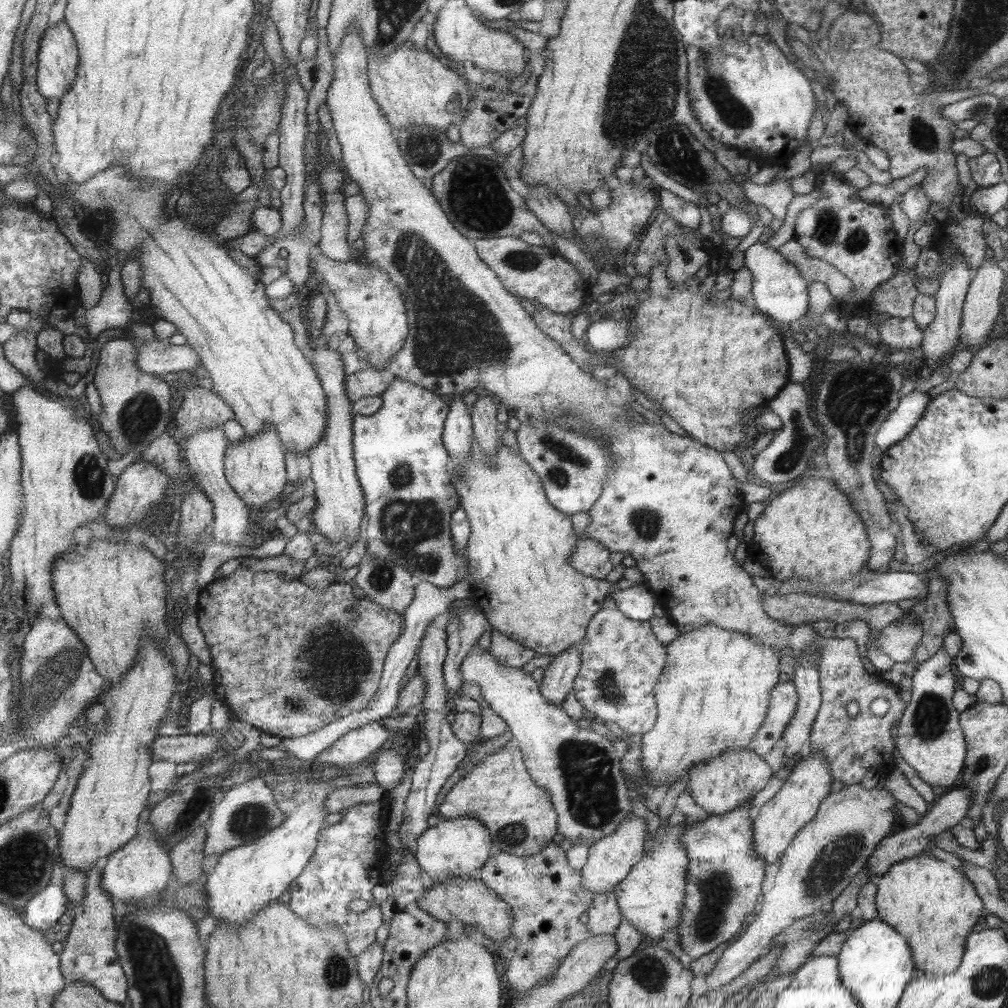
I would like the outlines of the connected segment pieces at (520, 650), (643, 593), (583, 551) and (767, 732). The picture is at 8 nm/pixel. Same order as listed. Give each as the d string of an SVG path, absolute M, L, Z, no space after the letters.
M497 629L491 631L488 653L493 656L499 665L516 669L537 656L533 650L527 649L525 645L505 637Z
M646 584L611 590L609 597L615 601L619 612L624 613L631 620L648 621L654 616L653 608L656 600Z
M591 538L579 539L579 546L571 551L570 564L587 576L604 579L614 567L609 561L609 549Z
M778 682L770 691L770 703L766 719L759 727L753 741L748 745L748 750L763 757L773 746L781 740L783 730L794 716L798 704L798 697L793 684Z

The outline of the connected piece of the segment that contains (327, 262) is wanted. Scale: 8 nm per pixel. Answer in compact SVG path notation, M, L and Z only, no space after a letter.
M316 244L312 247L313 263L315 263L315 271L321 273L323 283L328 288L328 295L333 305L340 309L348 319L347 331L348 336L355 342L355 348L362 352L363 364L371 365L377 370L385 370L387 361L395 358L395 355L401 351L403 344L409 336L409 320L406 317L406 305L399 289L387 277L385 272L380 272L372 266L360 263L357 259L351 260L349 263L331 261L329 257L318 253Z

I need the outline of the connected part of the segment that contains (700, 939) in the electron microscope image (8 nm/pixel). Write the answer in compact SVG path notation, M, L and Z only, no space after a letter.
M749 802L726 815L708 816L702 822L683 831L683 845L690 866L687 866L686 898L682 910L682 922L677 926L679 946L690 961L697 961L729 940L745 920L757 896L761 894L761 882L765 876L765 863L755 855L754 833L749 821Z

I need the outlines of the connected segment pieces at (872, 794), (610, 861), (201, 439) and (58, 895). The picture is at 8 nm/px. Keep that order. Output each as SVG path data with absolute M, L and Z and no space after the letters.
M859 783L851 784L827 795L814 819L799 830L787 850L783 851L771 889L763 894L761 906L752 914L739 940L723 950L713 969L705 975L699 995L721 988L745 972L761 954L766 954L771 942L794 920L806 918L815 911L829 911L878 844L890 835L898 813L893 806L895 801L881 784L871 789L864 789Z
M631 814L618 827L618 830L613 831L610 835L605 835L587 850L587 860L579 871L583 876L581 883L585 885L587 891L591 891L591 894L607 893L607 891L613 890L626 878L631 867L642 859L647 834L645 820Z
M222 427L197 429L189 437L180 441L183 460L193 470L197 487L207 495L213 505L213 529L211 534L215 541L229 545L253 546L253 532L249 529L248 517L250 509L237 495L226 481L225 452L227 441L223 437Z
M51 884L27 903L25 920L31 927L45 931L53 928L65 914L65 894L63 884Z

